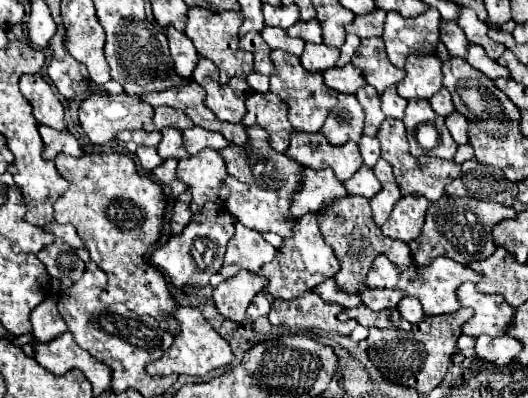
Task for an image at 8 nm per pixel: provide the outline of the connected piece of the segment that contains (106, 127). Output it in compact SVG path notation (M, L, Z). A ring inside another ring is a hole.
M90 94L82 104L80 104L80 126L86 132L86 136L94 142L94 144L104 144L116 138L116 134L120 130L138 130L142 128L144 122L150 122L154 114L154 108L146 102L142 102L136 96L128 96L128 94Z

